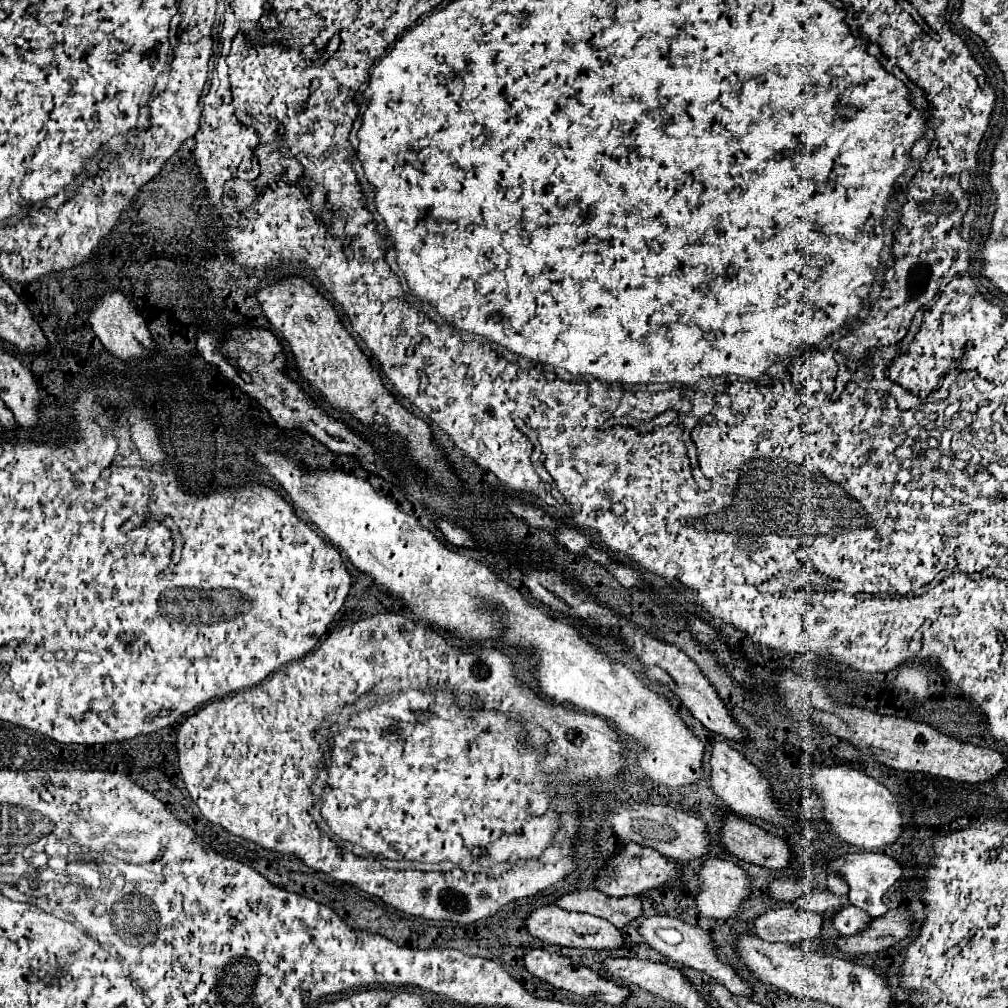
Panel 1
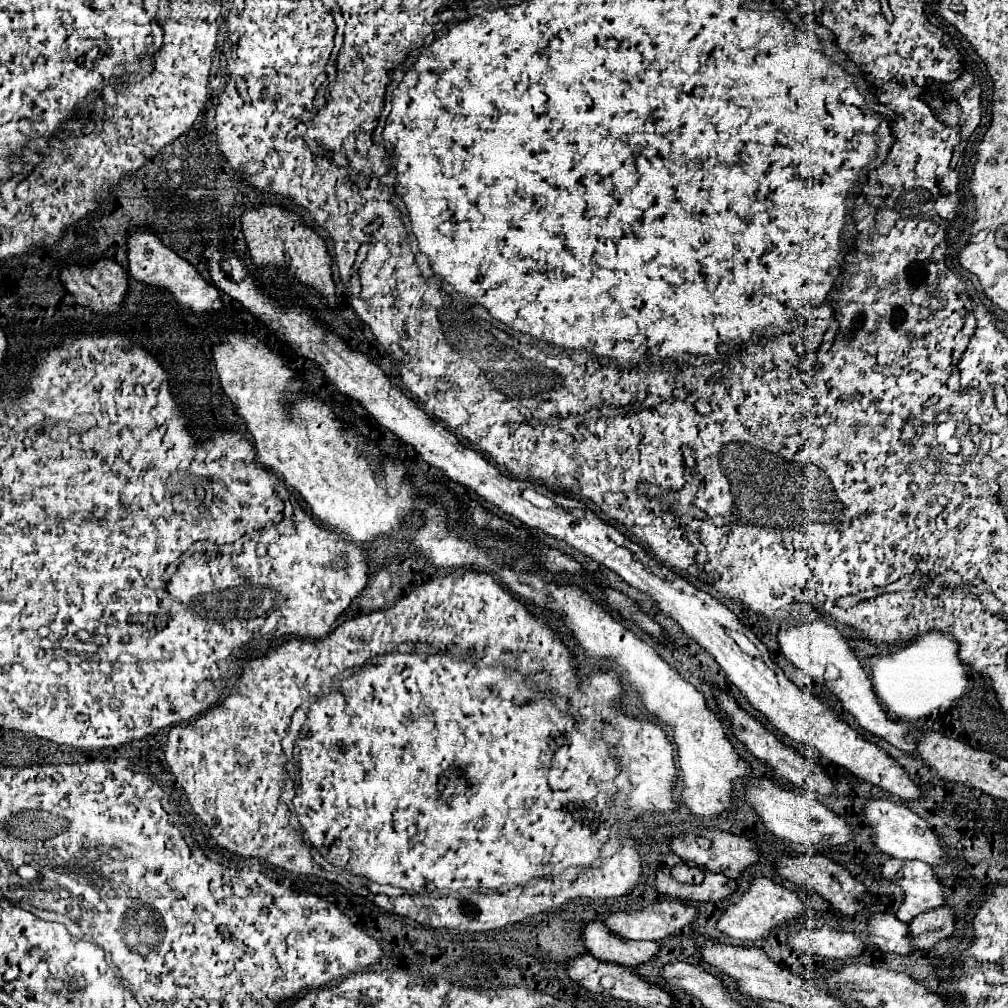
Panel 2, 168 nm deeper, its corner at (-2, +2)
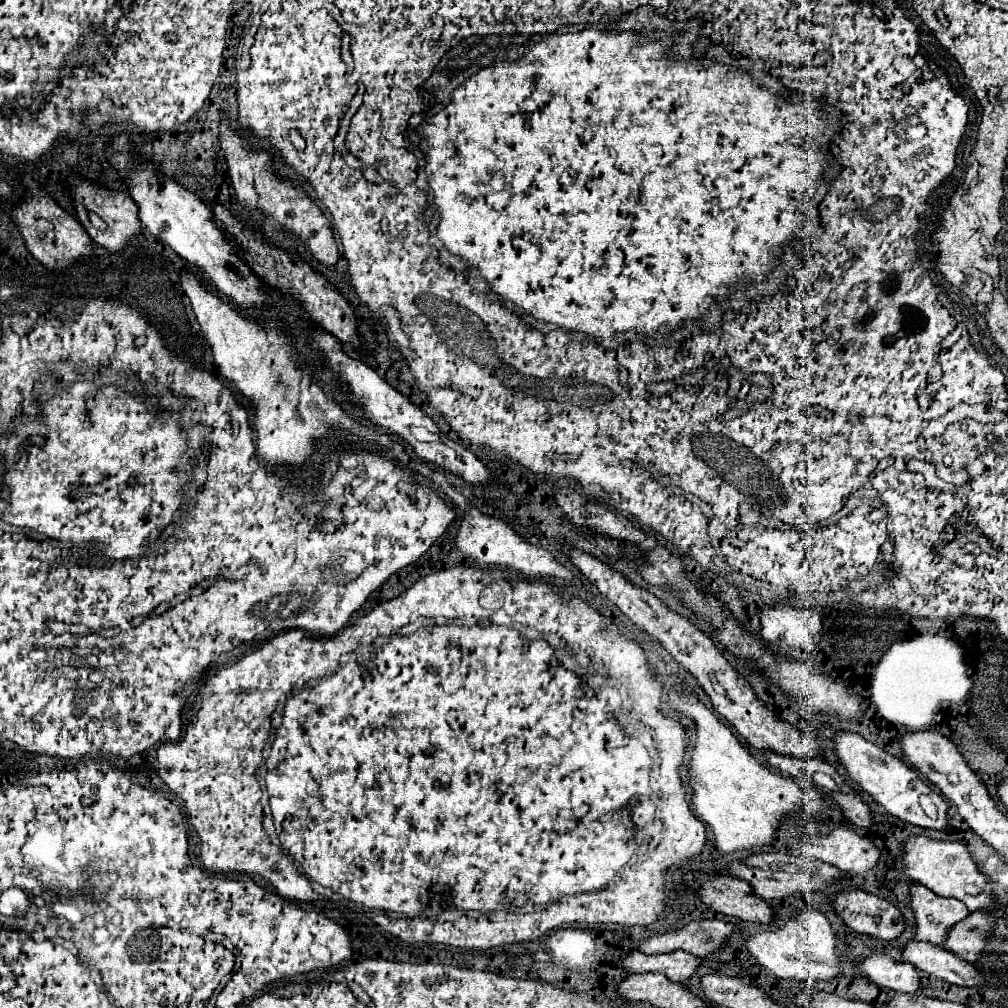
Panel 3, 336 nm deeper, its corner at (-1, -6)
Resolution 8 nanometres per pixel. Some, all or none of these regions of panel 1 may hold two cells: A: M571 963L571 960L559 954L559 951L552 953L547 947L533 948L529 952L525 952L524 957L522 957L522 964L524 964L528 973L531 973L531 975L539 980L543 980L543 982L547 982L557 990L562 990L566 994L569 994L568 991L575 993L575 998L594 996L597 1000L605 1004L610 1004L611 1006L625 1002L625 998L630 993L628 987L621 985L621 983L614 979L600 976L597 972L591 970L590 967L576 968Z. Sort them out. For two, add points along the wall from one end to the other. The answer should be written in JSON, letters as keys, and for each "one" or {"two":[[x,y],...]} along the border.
{"A":"one"}

